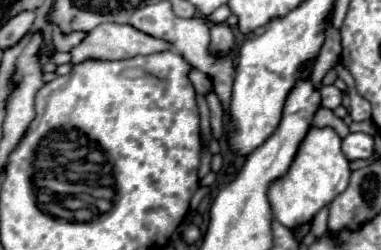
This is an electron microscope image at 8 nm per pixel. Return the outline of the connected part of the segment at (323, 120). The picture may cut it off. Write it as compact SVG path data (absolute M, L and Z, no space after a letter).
M320 106L320 108L316 110L316 114L314 114L314 118L312 118L312 124L314 124L314 126L320 126L320 128L322 128L322 126L334 128L341 139L348 136L348 126L346 126L340 118L336 118L332 110L328 110L328 108L324 108L324 106Z

